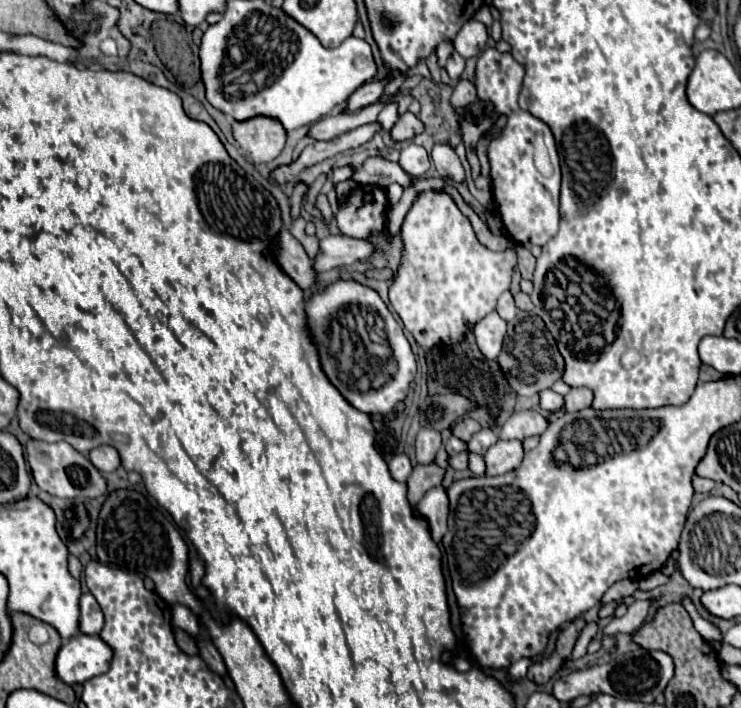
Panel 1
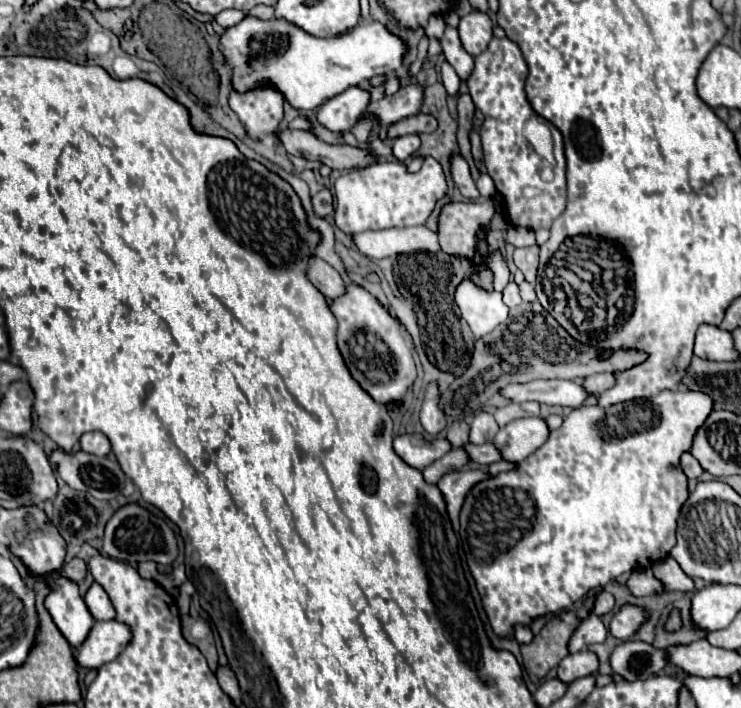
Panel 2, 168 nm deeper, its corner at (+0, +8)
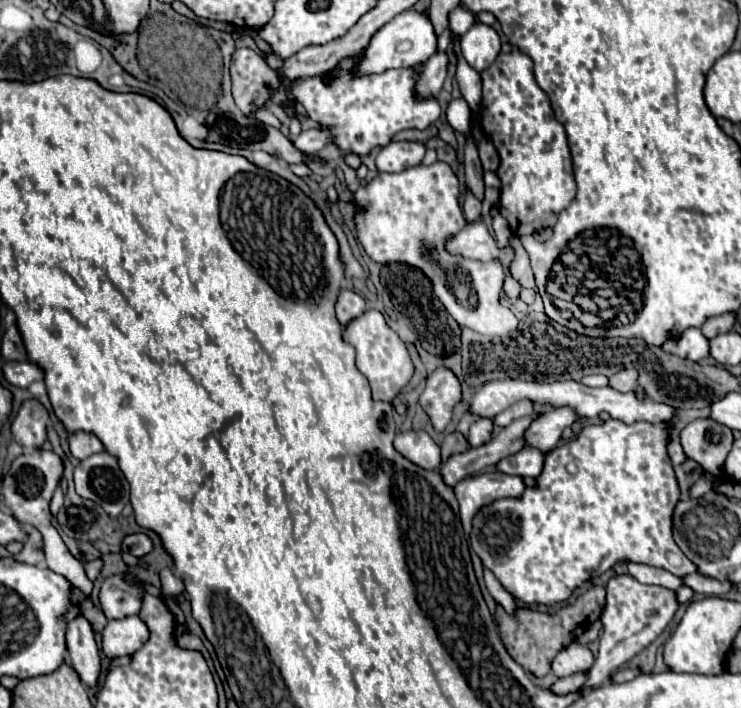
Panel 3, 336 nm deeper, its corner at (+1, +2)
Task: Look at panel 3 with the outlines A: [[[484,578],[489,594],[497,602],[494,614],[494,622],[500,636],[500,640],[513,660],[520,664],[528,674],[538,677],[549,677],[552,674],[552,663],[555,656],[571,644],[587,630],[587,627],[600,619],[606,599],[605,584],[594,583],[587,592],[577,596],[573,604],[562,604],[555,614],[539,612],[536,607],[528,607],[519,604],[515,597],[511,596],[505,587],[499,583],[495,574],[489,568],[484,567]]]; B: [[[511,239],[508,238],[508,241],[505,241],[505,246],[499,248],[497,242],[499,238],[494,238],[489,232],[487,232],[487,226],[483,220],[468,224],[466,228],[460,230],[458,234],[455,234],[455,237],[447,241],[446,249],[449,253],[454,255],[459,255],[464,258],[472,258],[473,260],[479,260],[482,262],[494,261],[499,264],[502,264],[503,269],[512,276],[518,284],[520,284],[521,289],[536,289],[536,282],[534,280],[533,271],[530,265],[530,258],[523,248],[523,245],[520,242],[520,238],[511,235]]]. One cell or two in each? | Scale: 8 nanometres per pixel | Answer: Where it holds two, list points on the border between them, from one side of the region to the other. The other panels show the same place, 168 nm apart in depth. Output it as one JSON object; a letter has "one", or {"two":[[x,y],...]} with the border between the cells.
{"A":{"two":[[497,603],[509,613],[519,604]]},"B":{"two":[[508,241],[514,257],[507,270]]}}

